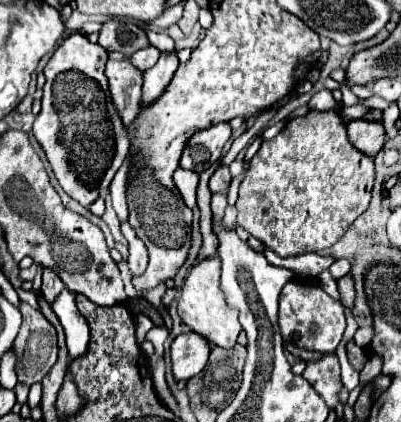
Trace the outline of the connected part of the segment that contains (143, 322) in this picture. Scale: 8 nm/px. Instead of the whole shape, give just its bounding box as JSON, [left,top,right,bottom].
[136,314,152,344]

